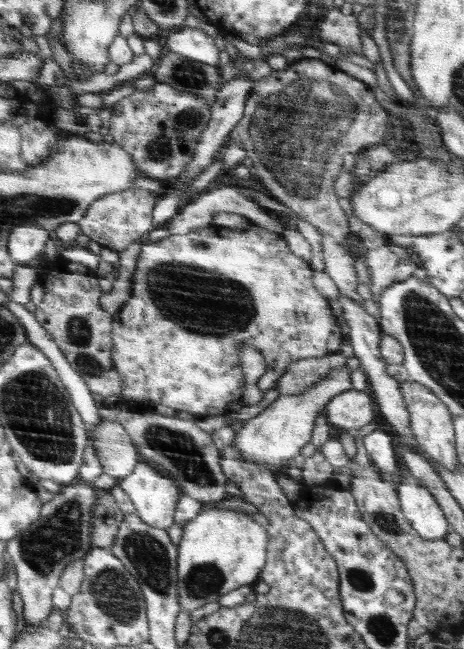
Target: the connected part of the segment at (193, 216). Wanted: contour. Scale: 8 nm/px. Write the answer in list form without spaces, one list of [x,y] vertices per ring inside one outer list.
[[[228,185],[197,194],[185,206],[180,208],[179,213],[167,223],[166,227],[171,235],[183,235],[212,224],[212,215],[218,211],[242,214],[247,216],[255,225],[278,233],[279,235],[282,235],[285,229],[284,221],[280,216],[258,205],[254,199],[240,194],[234,186]]]

